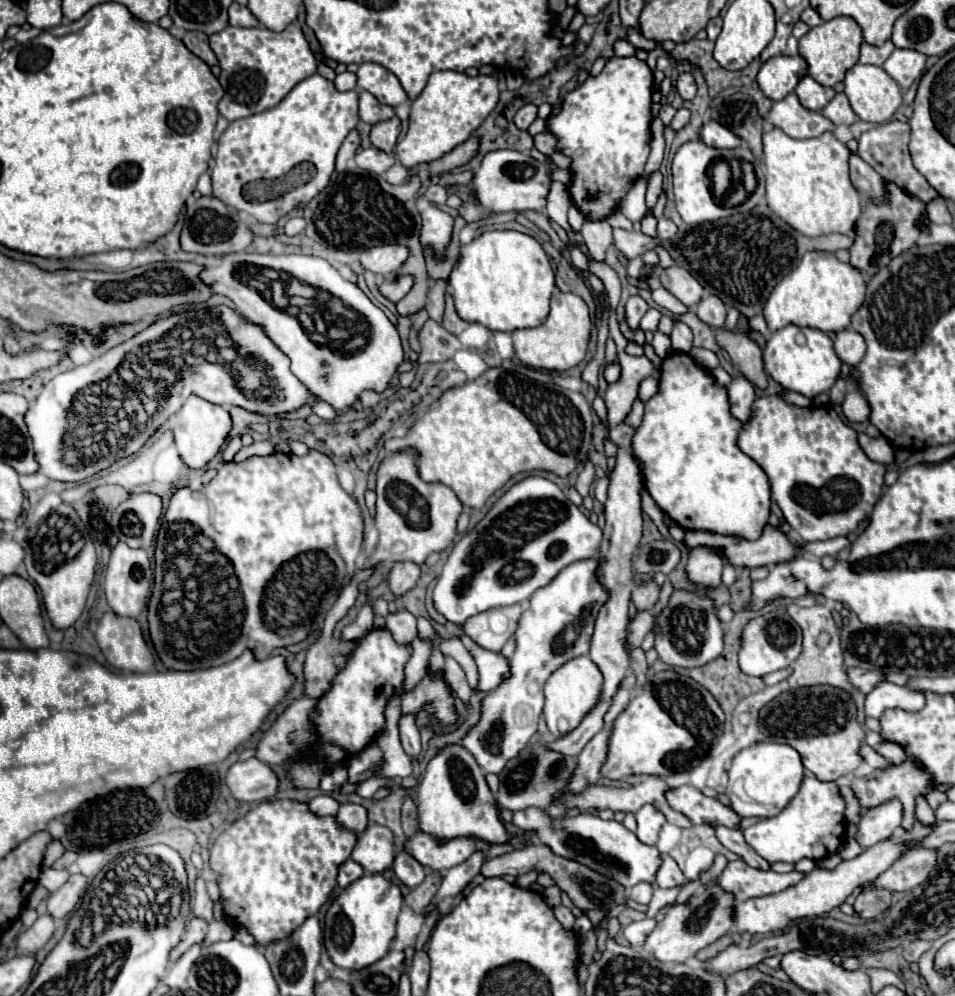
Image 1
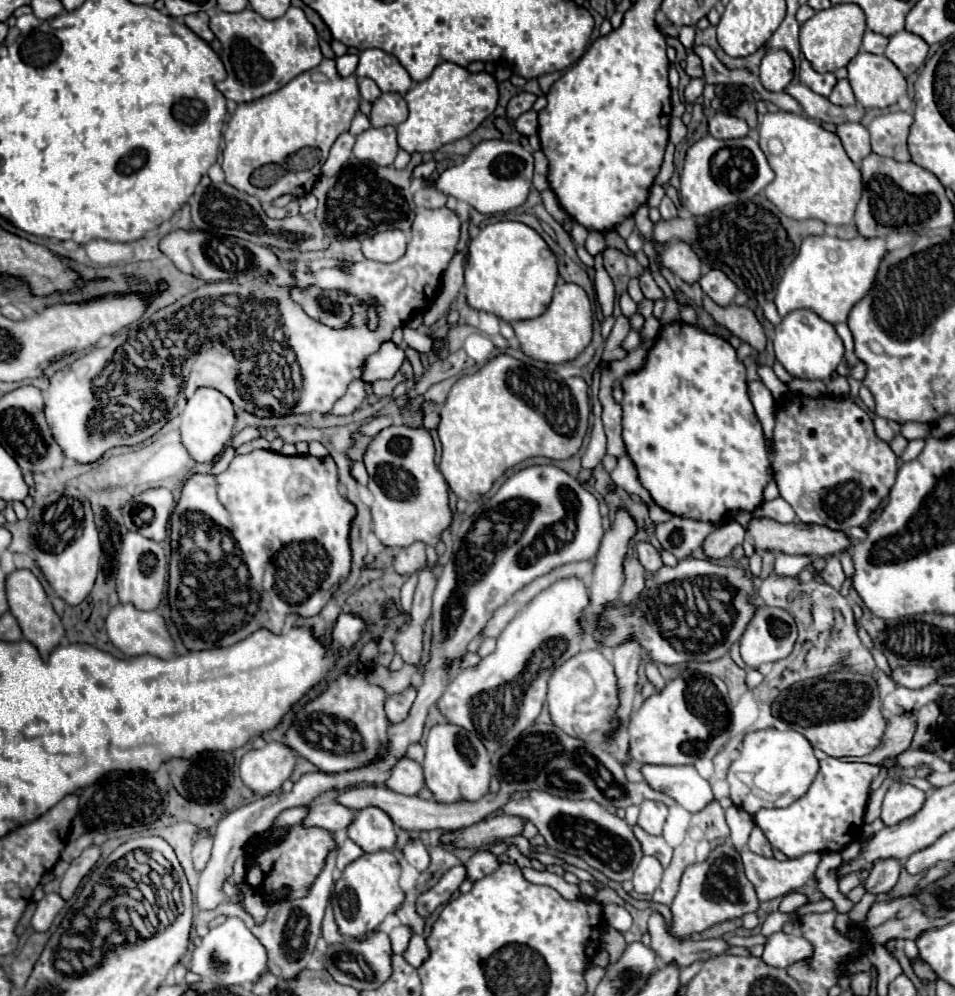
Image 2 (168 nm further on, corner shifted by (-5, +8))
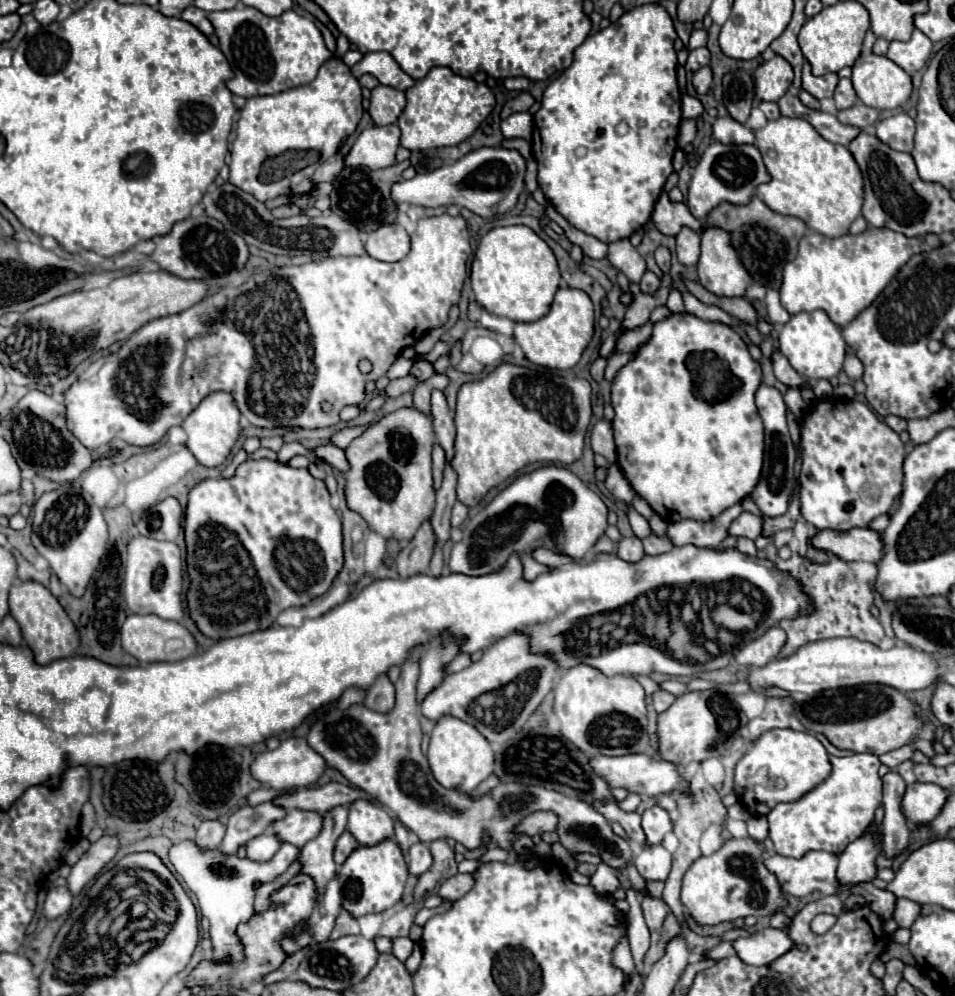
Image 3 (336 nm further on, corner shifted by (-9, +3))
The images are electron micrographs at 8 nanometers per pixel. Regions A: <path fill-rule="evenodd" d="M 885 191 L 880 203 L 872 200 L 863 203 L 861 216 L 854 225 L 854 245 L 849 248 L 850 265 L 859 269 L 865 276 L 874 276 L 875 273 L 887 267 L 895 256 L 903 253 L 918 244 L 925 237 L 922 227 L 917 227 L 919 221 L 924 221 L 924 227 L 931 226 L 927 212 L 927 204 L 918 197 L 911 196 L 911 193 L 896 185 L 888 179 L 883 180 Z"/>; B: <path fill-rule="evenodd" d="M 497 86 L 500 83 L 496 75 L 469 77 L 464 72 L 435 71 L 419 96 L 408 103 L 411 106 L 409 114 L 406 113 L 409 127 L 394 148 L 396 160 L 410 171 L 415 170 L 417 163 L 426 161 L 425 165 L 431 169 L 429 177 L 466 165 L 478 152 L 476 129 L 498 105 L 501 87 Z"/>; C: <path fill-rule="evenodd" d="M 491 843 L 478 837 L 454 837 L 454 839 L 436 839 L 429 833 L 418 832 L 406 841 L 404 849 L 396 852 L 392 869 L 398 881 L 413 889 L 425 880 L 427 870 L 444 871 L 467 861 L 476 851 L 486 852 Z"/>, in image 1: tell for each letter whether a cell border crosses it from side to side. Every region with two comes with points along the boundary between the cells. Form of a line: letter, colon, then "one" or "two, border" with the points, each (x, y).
A: one
B: two, border (474, 133), (450, 150), (427, 165)
C: two, border (404, 849), (416, 859), (427, 869)

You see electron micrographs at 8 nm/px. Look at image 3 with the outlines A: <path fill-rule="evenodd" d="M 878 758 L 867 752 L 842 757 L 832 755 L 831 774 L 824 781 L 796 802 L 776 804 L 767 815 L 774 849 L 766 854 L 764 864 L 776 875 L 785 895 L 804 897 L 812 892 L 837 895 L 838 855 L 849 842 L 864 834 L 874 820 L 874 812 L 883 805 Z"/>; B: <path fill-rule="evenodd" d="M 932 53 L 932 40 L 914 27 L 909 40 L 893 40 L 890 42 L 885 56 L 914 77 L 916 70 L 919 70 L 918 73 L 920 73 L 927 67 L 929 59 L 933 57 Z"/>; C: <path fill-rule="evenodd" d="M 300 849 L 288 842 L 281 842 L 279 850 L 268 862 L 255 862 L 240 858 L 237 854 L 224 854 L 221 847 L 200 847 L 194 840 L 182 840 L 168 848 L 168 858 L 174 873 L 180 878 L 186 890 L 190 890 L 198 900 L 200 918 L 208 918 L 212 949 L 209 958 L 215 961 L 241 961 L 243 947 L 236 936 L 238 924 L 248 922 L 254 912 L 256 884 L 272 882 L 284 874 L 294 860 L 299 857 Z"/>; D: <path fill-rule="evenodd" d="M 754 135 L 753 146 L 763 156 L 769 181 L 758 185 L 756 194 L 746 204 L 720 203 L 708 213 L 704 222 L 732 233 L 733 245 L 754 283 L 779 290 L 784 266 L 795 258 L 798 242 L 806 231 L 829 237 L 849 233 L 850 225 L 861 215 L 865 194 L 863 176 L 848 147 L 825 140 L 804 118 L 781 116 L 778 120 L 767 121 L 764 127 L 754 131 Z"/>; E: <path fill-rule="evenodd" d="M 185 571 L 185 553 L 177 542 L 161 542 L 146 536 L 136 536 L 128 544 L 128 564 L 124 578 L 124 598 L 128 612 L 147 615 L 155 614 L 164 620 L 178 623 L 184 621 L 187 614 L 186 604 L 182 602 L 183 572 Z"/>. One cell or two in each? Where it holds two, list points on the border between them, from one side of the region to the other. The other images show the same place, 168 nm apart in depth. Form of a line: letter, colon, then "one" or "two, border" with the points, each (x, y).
A: two, border (773, 852), (789, 857), (799, 857), (806, 851), (823, 850), (831, 851), (837, 855)
B: one
C: one
D: two, border (756, 193), (771, 209), (799, 217), (809, 230)
E: one

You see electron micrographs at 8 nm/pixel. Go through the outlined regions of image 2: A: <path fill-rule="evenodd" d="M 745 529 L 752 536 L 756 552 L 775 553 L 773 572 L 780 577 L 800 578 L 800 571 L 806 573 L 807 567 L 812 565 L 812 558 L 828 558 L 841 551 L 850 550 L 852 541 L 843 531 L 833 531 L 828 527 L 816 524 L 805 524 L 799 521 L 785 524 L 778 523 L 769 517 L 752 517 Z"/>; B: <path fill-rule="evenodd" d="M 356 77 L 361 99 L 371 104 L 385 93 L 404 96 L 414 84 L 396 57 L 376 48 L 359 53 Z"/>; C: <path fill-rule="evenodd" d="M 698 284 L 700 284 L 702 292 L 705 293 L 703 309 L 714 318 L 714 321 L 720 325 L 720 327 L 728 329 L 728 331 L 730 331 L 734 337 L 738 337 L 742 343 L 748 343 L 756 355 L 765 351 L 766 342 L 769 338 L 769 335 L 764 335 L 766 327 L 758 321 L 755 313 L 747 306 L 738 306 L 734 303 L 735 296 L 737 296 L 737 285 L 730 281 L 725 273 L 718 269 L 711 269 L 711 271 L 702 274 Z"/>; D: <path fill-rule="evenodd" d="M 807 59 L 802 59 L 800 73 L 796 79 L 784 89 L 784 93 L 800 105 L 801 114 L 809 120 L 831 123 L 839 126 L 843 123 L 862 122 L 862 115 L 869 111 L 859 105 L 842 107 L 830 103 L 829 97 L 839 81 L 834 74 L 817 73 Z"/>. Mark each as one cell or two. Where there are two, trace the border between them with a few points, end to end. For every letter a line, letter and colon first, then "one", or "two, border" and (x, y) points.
A: two, border (776, 555), (782, 552), (788, 554), (810, 554), (813, 556)
B: two, border (359, 80), (363, 77), (371, 78), (383, 93)
C: two, border (705, 296), (709, 296), (720, 306), (726, 307), (733, 303)
D: two, border (796, 79), (813, 92), (821, 94), (826, 98)

